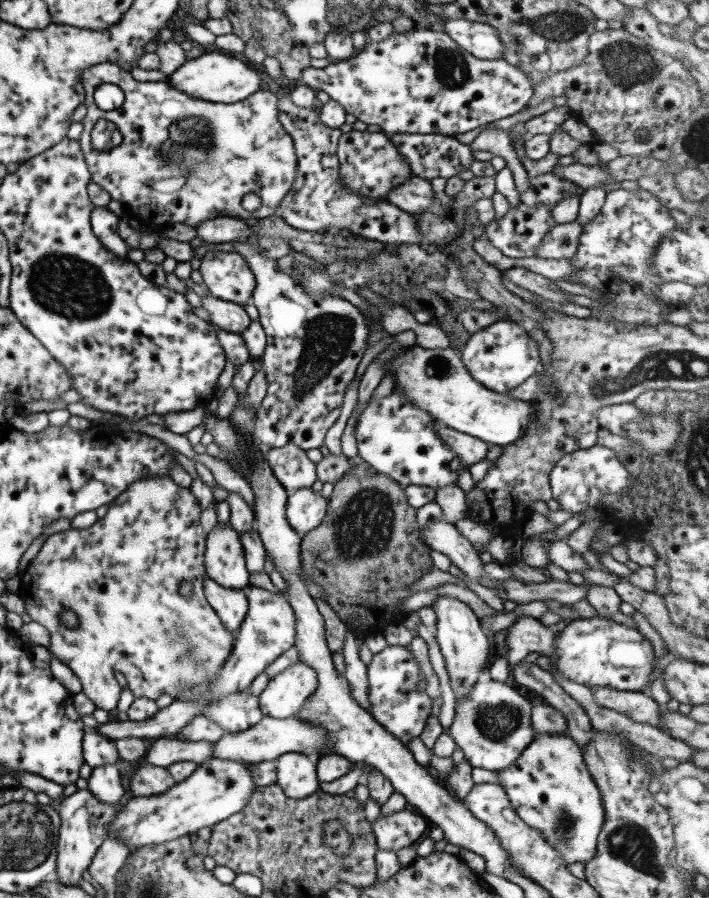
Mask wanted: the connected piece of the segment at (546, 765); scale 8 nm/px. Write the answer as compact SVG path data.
M535 732L534 739L532 743L528 745L528 748L522 751L522 754L516 759L516 762L505 768L504 770L497 771L499 778L502 780L502 788L505 790L511 805L515 808L516 814L532 828L535 828L538 832L541 832L544 835L544 838L563 856L563 863L567 866L569 864L574 864L574 862L587 863L589 860L592 860L592 857L596 854L597 849L597 838L601 833L602 825L605 821L605 808L602 800L601 792L596 786L593 776L590 774L590 771L587 769L586 763L583 759L583 752L578 747L578 744L570 737L568 732L557 732L556 735L551 732Z

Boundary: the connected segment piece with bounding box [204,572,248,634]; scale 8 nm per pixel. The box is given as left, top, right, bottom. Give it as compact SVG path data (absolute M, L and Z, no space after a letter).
M205 572L204 594L208 604L220 617L224 626L236 634L248 613L246 589L232 590L224 588L221 584L210 579Z

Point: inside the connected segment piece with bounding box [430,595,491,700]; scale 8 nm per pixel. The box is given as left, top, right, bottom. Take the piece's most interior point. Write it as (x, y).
(465, 647)

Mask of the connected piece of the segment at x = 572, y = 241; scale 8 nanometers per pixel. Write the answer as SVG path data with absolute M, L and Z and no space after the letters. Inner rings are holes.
M577 220L552 226L535 250L536 257L542 259L574 257L583 230L584 227Z

